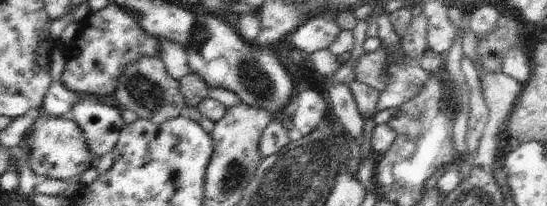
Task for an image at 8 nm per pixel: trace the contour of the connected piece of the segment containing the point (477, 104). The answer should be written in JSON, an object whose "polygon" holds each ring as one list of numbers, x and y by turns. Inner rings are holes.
{"polygon":[[462,55,460,59,460,71,464,73,466,85,470,89,470,117,466,121,468,131,466,131,466,147,468,153,464,157,472,157,472,153,478,149,478,141,482,137,482,129,488,123,488,107,482,99,482,91,480,91,480,81,478,81,478,71,472,65,474,61,468,59,466,55]]}

